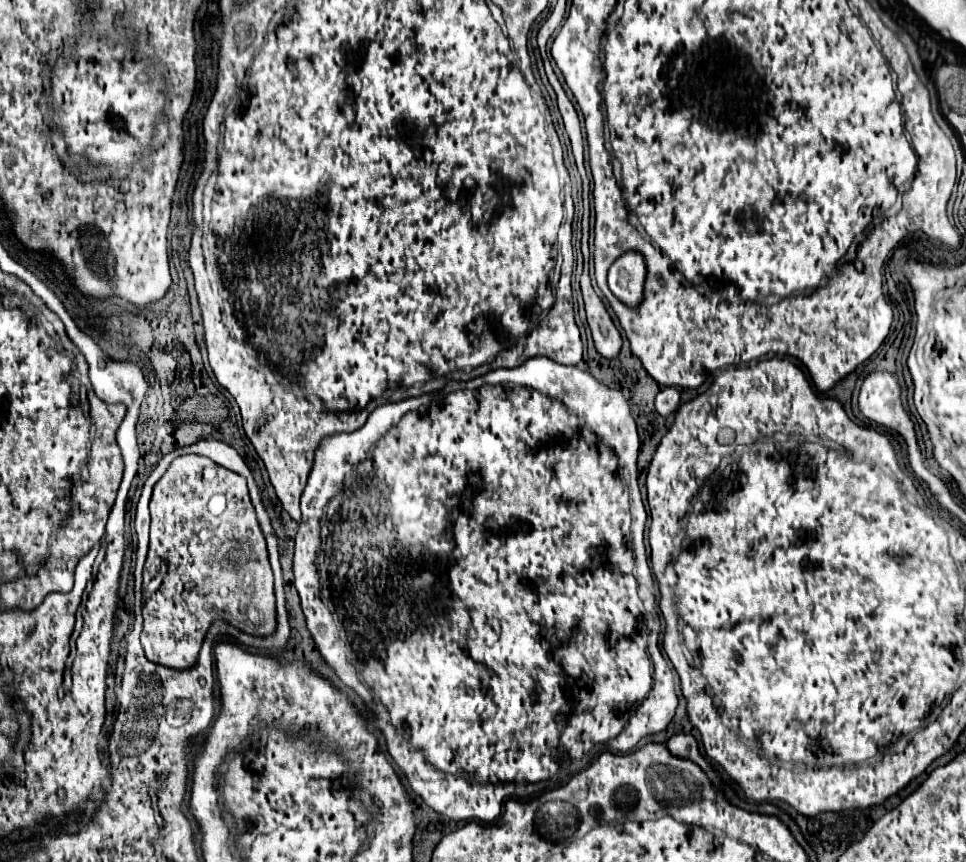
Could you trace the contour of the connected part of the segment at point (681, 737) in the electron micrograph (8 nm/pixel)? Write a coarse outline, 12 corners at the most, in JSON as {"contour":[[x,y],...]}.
{"contour":[[688,734],[672,736],[666,746],[676,758],[688,758],[696,740]]}

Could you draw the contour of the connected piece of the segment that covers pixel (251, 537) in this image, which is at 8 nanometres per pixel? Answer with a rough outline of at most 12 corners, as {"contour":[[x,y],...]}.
{"contour":[[178,456],[154,486],[150,662],[194,668],[206,630],[276,634],[244,476]]}

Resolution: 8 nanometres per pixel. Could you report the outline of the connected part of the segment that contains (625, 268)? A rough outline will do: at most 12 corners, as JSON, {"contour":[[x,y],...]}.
{"contour":[[638,252],[624,254],[608,270],[608,286],[636,306],[646,278]]}

